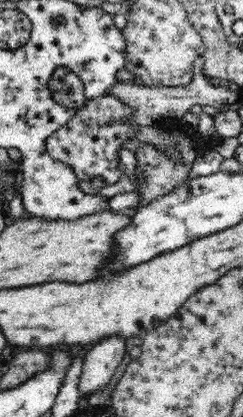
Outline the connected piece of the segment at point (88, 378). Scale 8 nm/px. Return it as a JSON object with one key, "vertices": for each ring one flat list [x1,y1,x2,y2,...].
{"vertices":[[111,335,93,344,92,349,84,355,82,363,78,383,80,399,88,398,93,392,98,392,113,381,129,342,127,337]]}

